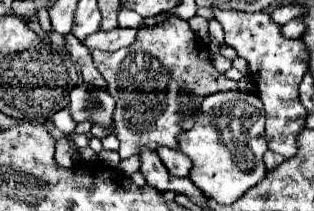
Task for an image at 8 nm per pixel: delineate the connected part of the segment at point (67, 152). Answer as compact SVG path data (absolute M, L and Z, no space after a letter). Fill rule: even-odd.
M68 137L59 139L56 143L55 161L58 167L68 169L73 167L72 156L78 152L78 149L70 143Z

